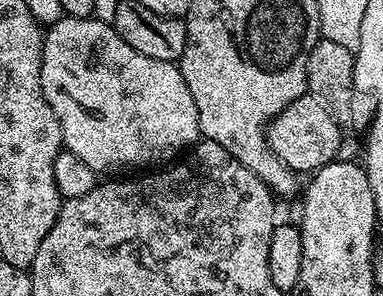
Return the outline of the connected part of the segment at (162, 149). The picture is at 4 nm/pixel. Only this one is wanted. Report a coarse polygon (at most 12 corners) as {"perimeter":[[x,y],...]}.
{"perimeter":[[107,21],[47,26],[40,82],[98,175],[201,140],[179,64]]}

